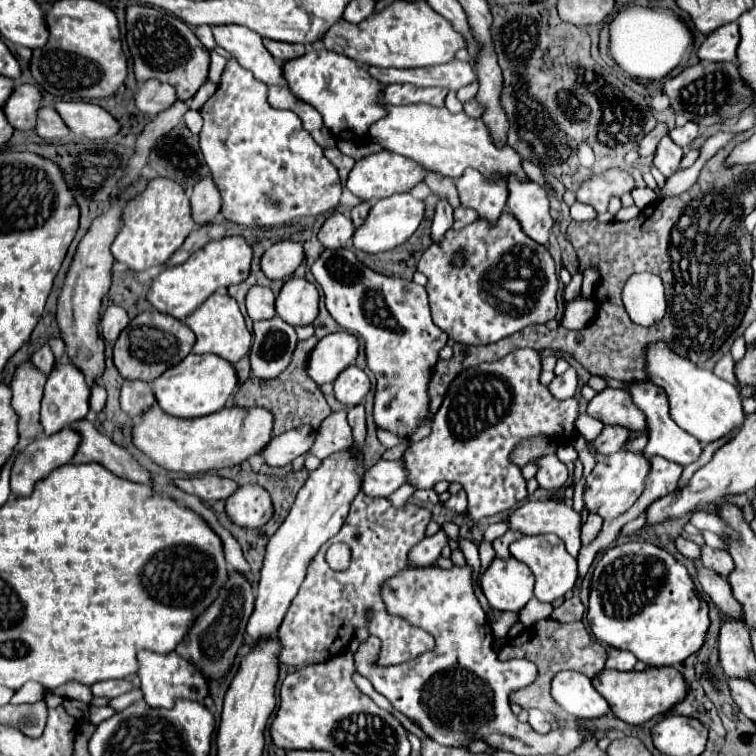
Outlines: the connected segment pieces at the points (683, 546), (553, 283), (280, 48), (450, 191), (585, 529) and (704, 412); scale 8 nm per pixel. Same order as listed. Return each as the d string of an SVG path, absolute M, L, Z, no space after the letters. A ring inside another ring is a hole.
M677 537L675 545L677 545L677 549L681 551L681 555L685 559L689 559L689 561L699 561L701 559L701 547L697 547L695 543L687 541L685 537Z
M503 213L495 227L477 219L459 231L447 231L443 243L431 243L425 249L417 269L429 279L425 289L429 293L433 323L463 345L489 345L525 329L527 325L547 323L557 315L555 295L559 279L555 273L555 261L543 245L535 243L521 231L519 221L511 213ZM455 251L463 251L463 267L451 267L451 255L455 255Z
M263 39L263 45L267 47L267 51L269 51L275 59L279 59L279 61L283 61L283 63L287 63L287 61L291 61L291 59L297 59L297 57L301 57L301 55L307 53L307 49L305 49L303 45L275 43L273 39Z
M429 171L425 177L431 179L429 185L431 185L431 191L433 191L433 193L441 193L441 195L445 195L453 207L459 207L459 205L461 205L461 203L459 203L459 197L457 197L455 183L453 183L449 177L443 177L443 175L439 175L439 173L431 173L431 171Z
M589 513L581 530L581 543L587 545L597 536L603 524L603 519L595 514Z
M653 343L649 347L647 375L651 383L657 383L661 389L665 389L669 397L673 421L681 429L685 429L689 435L697 437L703 445L709 445L713 441L727 437L745 419L745 411L743 411L741 395L737 387L719 379L713 371L701 369L693 365L689 359L673 353L665 343Z

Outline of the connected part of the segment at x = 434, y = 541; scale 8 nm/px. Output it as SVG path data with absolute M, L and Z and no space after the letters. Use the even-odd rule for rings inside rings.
M439 529L435 535L425 537L417 547L411 549L411 553L409 553L411 563L417 565L417 567L427 567L433 561L437 561L443 547L447 547L447 545L449 545L449 537L443 529Z

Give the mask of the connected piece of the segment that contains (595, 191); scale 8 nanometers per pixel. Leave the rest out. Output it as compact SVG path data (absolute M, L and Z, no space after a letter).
M605 171L599 175L591 175L589 181L583 181L577 189L577 201L589 203L597 209L597 213L607 211L607 203L611 195L623 195L627 191L627 177L621 171Z

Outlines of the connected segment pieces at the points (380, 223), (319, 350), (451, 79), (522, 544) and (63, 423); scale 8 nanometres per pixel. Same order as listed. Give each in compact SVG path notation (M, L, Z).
M399 193L399 195L385 197L371 207L369 217L353 235L353 245L367 253L381 253L381 251L395 249L397 245L405 243L417 231L419 223L423 221L423 215L425 215L425 201L415 199L411 193Z
M337 331L323 337L309 355L307 375L317 385L335 381L335 377L355 361L357 349L359 343L355 335L347 331Z
M453 59L443 65L425 67L425 69L379 69L369 67L371 77L375 77L383 85L391 83L411 83L415 87L443 87L449 91L457 91L459 87L475 81L475 71L471 63Z
M539 535L539 537L521 537L509 547L511 555L519 561L523 561L535 575L535 597L539 601L555 601L557 597L563 597L571 591L577 579L577 561L567 553L563 541L557 535Z
M57 363L47 377L41 401L41 425L45 435L65 429L69 423L87 417L91 389L83 373L71 363Z

